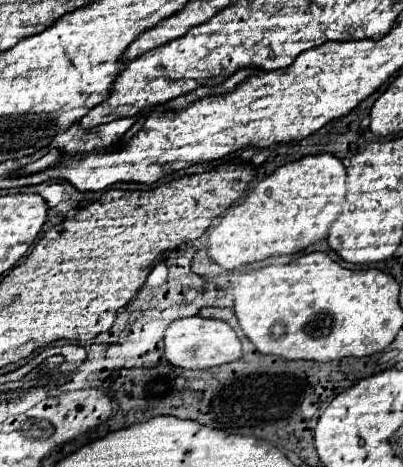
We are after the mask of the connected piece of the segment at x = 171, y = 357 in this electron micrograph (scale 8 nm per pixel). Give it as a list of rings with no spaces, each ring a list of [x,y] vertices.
[[[194,315],[194,317],[178,319],[166,329],[164,351],[166,351],[166,359],[176,367],[208,369],[208,367],[218,367],[224,363],[238,361],[242,357],[242,343],[228,323],[220,319],[204,319]]]

